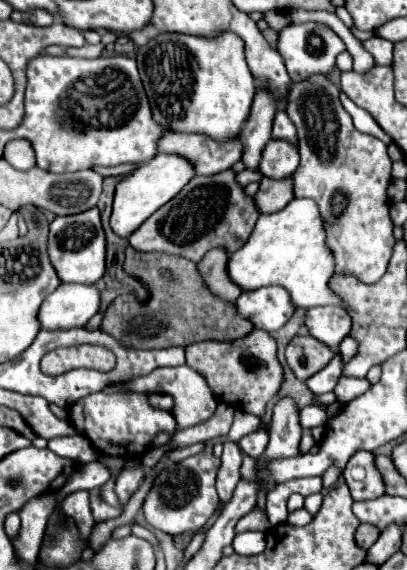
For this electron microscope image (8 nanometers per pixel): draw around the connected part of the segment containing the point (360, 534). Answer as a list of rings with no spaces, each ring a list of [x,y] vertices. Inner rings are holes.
[[[360,524],[358,530],[356,530],[356,544],[360,548],[368,550],[378,540],[378,536],[380,536],[380,532],[376,530],[376,526],[372,526],[372,524]]]

